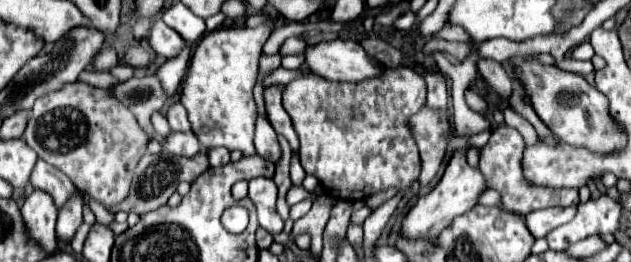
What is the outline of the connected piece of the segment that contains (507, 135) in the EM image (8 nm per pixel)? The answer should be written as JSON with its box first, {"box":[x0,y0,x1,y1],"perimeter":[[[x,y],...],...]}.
{"box":[480,127,579,215],"perimeter":[[[496,127],[490,135],[490,141],[480,149],[480,173],[484,175],[488,187],[496,189],[500,193],[500,207],[504,207],[506,211],[512,211],[520,215],[527,215],[532,211],[553,207],[553,199],[559,197],[558,205],[561,207],[568,207],[579,204],[579,191],[574,188],[563,188],[559,192],[552,194],[550,200],[550,187],[537,187],[530,185],[524,179],[524,171],[522,171],[522,155],[524,155],[524,141],[522,135],[508,127]]]}

